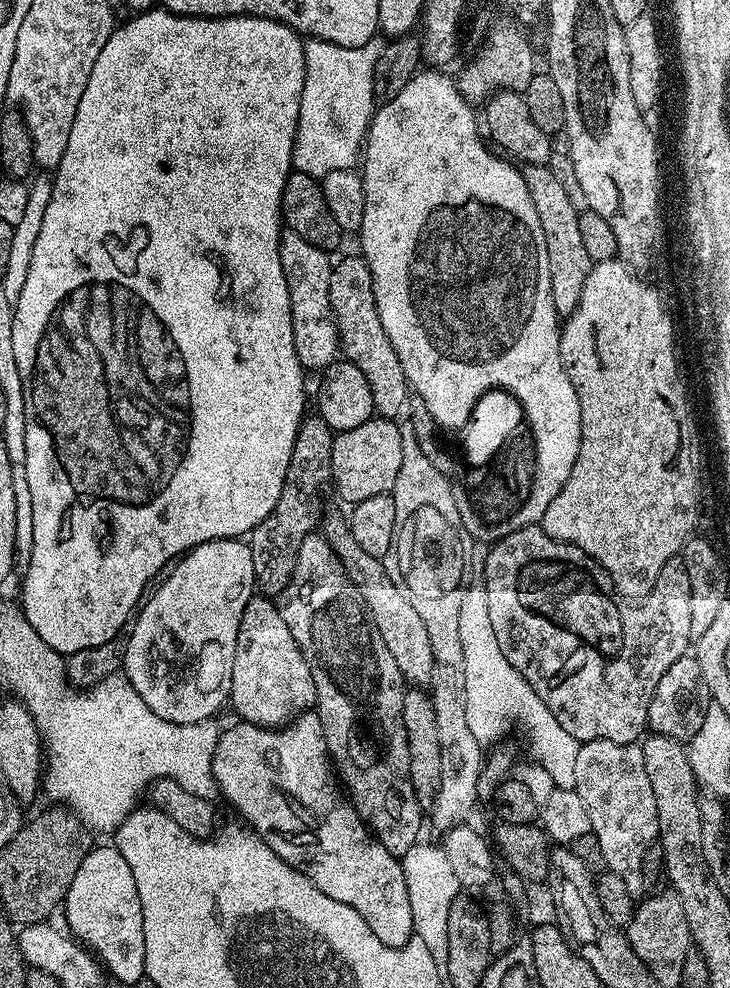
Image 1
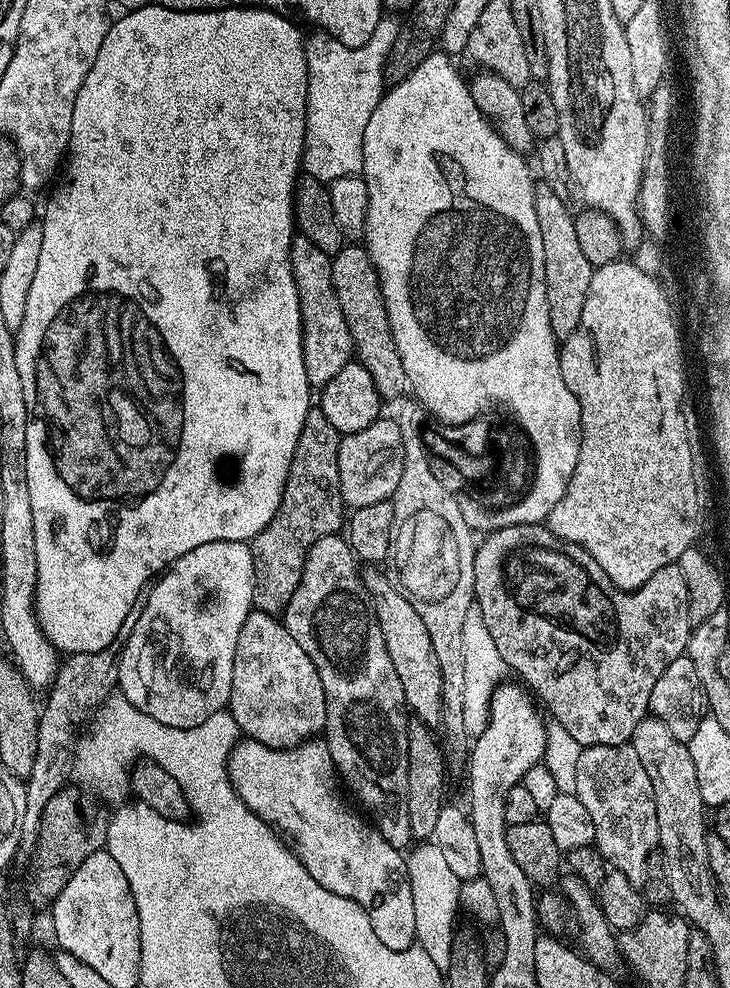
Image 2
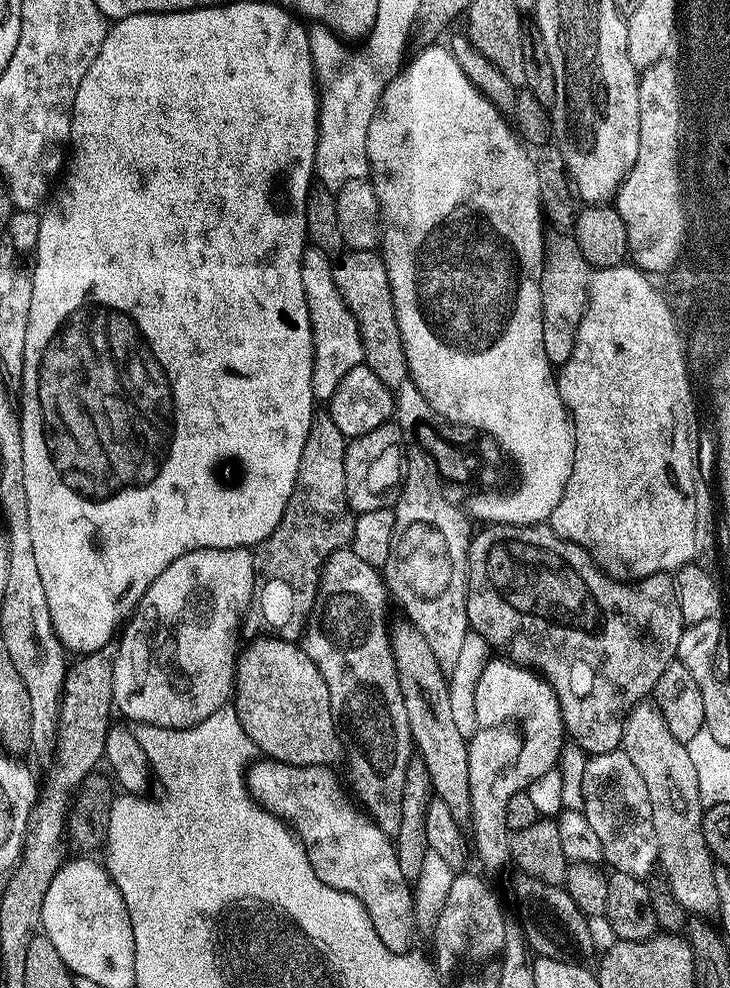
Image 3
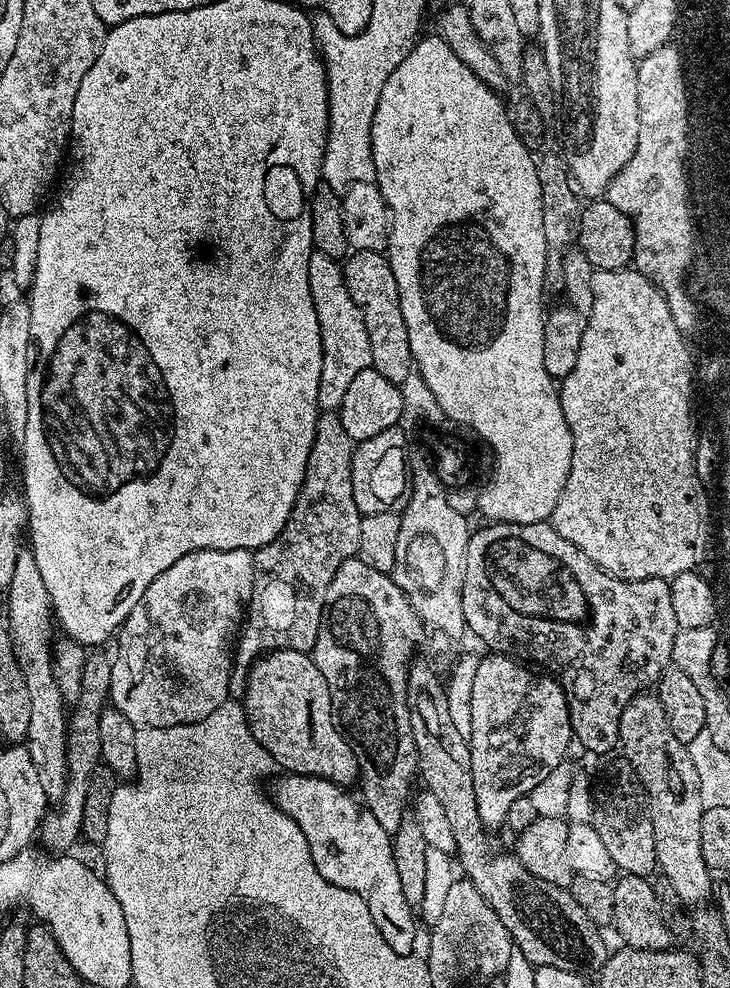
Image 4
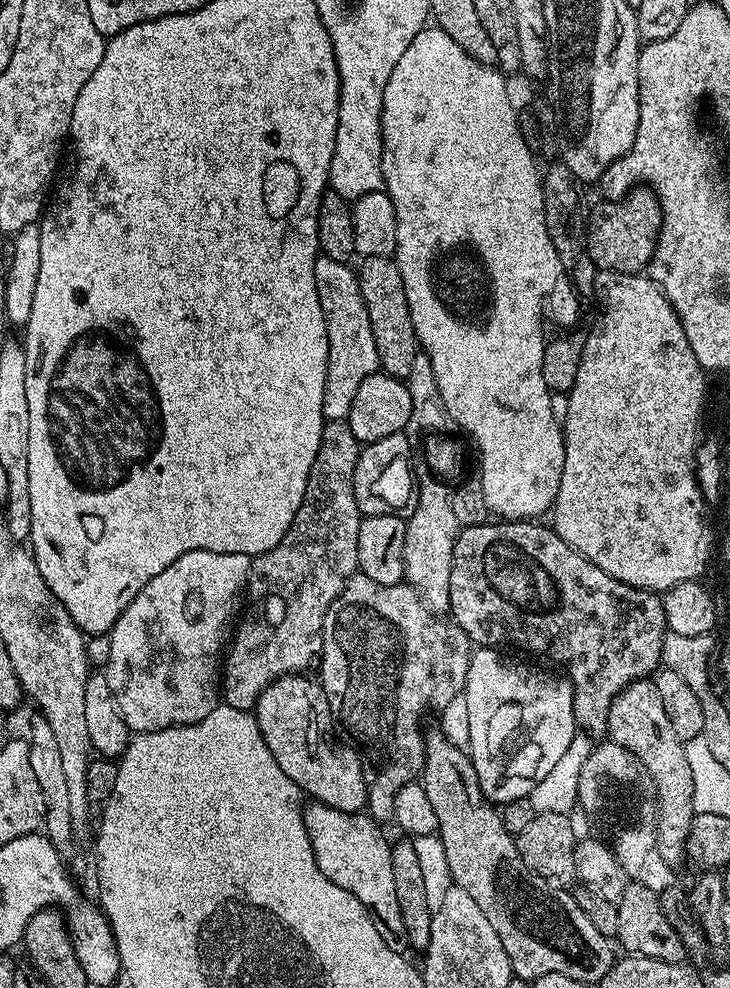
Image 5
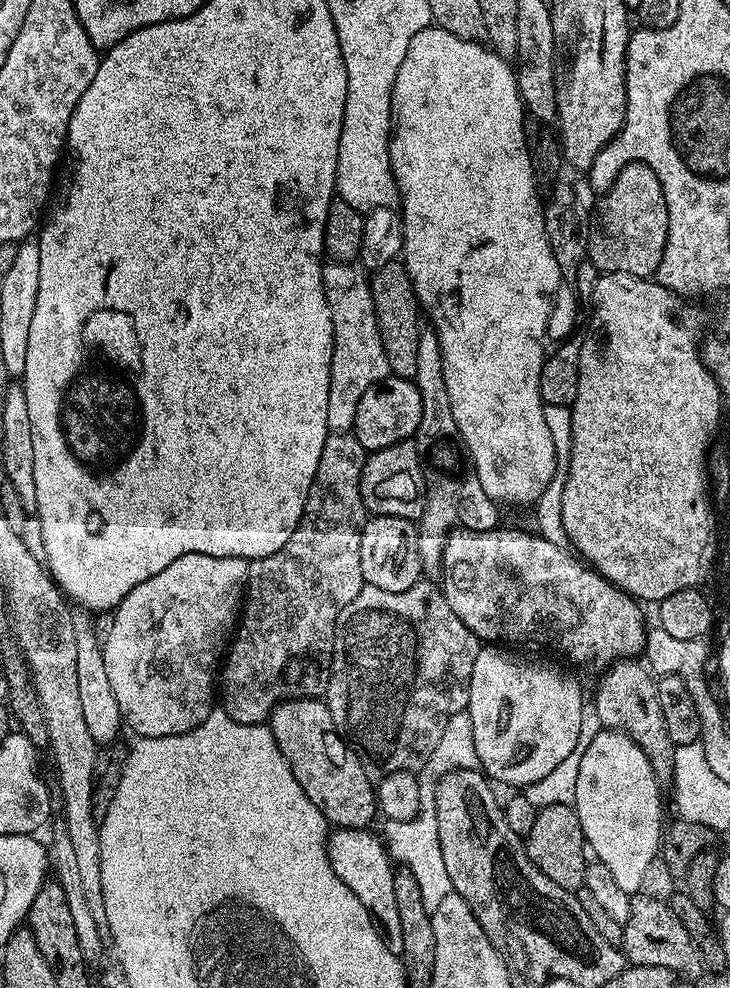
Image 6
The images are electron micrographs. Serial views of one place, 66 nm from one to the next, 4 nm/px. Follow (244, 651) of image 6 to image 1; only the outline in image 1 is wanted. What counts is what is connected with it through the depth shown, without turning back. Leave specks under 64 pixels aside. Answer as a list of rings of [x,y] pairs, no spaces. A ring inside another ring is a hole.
[[[319,414],[305,415],[294,438],[294,450],[290,454],[290,466],[286,466],[286,482],[282,482],[282,494],[271,514],[250,533],[247,541],[254,558],[254,574],[259,591],[269,598],[276,598],[290,582],[296,565],[298,546],[302,540],[317,531],[322,520],[320,495],[324,487],[332,484],[333,430]]]

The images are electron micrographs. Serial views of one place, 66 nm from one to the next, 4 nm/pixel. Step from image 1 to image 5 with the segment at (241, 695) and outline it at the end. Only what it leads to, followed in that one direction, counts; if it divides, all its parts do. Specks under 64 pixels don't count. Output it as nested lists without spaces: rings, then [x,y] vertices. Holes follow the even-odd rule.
[[[308,674],[276,677],[256,700],[254,715],[270,754],[274,754],[274,762],[282,766],[286,778],[299,786],[301,793],[309,792],[315,801],[334,810],[365,811],[368,791],[360,756],[334,731],[328,695],[319,679],[311,680]]]

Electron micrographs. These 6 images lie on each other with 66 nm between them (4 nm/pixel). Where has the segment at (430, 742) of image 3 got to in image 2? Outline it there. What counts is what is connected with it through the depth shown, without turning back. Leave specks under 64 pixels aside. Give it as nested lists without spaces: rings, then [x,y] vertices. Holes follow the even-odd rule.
[[[376,566],[365,567],[362,579],[364,588],[372,598],[372,609],[376,611],[378,626],[382,630],[382,642],[386,642],[386,654],[390,654],[390,662],[394,662],[398,682],[402,682],[404,703],[407,711],[419,723],[433,730],[439,729],[443,718],[442,673],[433,643],[430,642],[429,631],[414,606],[402,598],[400,589],[380,571]]]

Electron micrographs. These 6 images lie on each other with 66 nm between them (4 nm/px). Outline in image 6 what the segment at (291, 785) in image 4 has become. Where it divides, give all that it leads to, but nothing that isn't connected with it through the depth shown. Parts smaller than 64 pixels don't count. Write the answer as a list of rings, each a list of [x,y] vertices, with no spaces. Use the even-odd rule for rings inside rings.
[[[336,828],[328,838],[328,861],[334,874],[338,874],[338,878],[342,878],[342,882],[354,890],[358,902],[366,906],[388,949],[400,957],[402,922],[398,919],[398,906],[394,902],[396,872],[383,839],[377,833],[375,836],[368,828]]]

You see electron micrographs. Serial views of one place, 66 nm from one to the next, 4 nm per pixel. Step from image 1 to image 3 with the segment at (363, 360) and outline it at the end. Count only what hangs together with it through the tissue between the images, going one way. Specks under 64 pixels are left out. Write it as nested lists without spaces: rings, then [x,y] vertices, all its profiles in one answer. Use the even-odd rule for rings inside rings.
[[[348,250],[333,263],[334,286],[342,294],[344,305],[354,314],[364,347],[364,363],[386,387],[393,390],[409,383],[408,359],[402,346],[402,334],[398,330],[398,318],[394,314],[394,298],[390,294],[390,278],[379,251]]]

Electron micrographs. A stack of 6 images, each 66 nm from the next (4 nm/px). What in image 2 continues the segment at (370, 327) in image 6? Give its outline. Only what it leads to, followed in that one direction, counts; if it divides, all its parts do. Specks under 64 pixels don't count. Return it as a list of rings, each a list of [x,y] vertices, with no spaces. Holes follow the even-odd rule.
[[[299,234],[292,238],[292,273],[298,286],[300,313],[302,314],[302,330],[304,341],[304,361],[306,362],[306,378],[313,389],[319,390],[342,370],[342,366],[353,363],[354,349],[350,326],[346,326],[346,318],[342,314],[342,306],[338,306],[338,294],[334,294],[332,281],[332,256],[318,250],[310,238]]]

